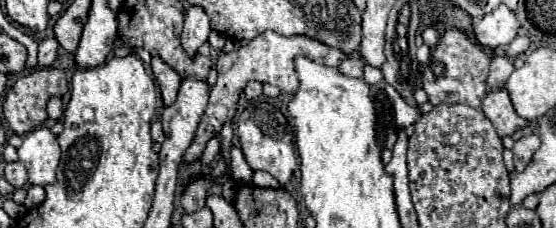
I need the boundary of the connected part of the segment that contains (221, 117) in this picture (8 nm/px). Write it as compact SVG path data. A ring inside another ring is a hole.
M265 31L263 35L259 35L257 39L249 41L247 47L241 47L233 53L219 53L217 57L217 71L219 71L219 79L215 83L215 87L211 89L211 97L209 97L209 105L203 113L203 119L199 123L199 131L191 143L191 147L187 149L185 153L185 163L193 163L201 157L207 141L211 137L215 137L221 127L231 121L235 117L235 111L237 111L237 103L239 103L239 95L243 93L245 85L249 81L259 81L259 83L271 83L275 87L279 87L281 91L287 91L287 93L297 93L297 71L295 71L295 57L297 53L305 53L305 57L309 57L311 61L317 61L321 65L329 65L329 67L337 67L345 55L337 49L331 49L315 39L309 39L309 37L303 37L303 35L295 35L295 37L283 37L275 31Z

